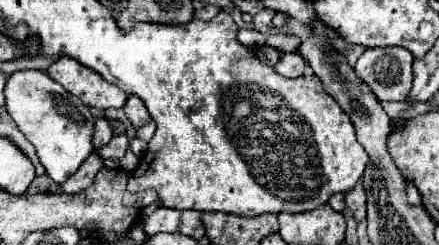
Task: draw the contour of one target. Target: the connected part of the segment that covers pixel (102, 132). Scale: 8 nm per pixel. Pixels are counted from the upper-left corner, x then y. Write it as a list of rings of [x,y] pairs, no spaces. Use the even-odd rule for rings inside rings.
[[[96,118],[96,122],[94,122],[94,136],[92,136],[94,148],[96,150],[104,148],[110,142],[110,138],[112,138],[112,128],[110,128],[108,120],[106,118]]]

